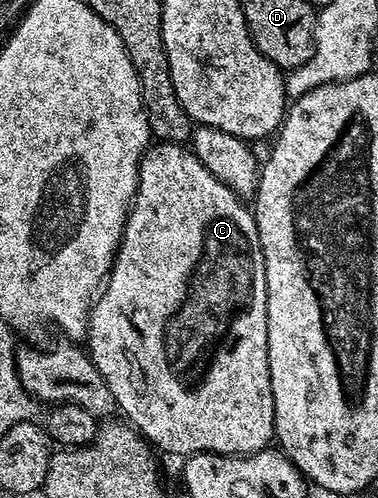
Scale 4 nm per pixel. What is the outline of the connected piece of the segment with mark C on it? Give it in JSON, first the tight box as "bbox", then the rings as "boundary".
{"bbox":[86,142,276,458],"boundary":[[[163,142],[149,147],[148,151],[144,154],[143,160],[140,162],[140,181],[136,187],[136,199],[132,201],[128,221],[124,223],[124,236],[120,239],[120,246],[116,250],[116,259],[112,261],[112,271],[108,273],[106,283],[103,285],[99,295],[95,297],[92,305],[92,310],[88,318],[88,334],[86,337],[86,351],[92,358],[92,364],[98,370],[98,374],[102,374],[102,378],[112,395],[115,407],[117,409],[121,408],[124,411],[123,419],[131,424],[152,445],[153,449],[159,450],[161,453],[163,453],[162,451],[177,452],[180,458],[187,458],[198,452],[251,454],[267,449],[269,447],[268,439],[270,441],[273,439],[276,426],[276,411],[274,410],[274,402],[272,401],[272,383],[270,382],[270,366],[268,365],[268,291],[266,290],[266,270],[264,269],[264,255],[262,254],[262,246],[260,245],[260,235],[256,229],[256,218],[253,209],[249,205],[247,208],[244,204],[247,203],[241,197],[237,196],[236,193],[231,192],[218,178],[214,178],[214,174],[210,174],[210,170],[206,170],[206,166],[202,161],[189,151],[187,147]]]}

